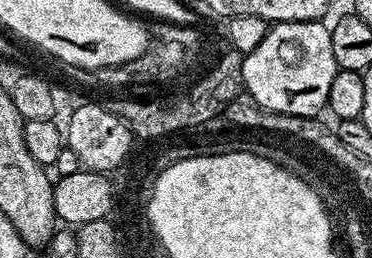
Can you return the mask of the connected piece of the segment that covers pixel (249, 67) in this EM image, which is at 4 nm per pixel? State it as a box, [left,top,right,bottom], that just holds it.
[241,20,338,117]

